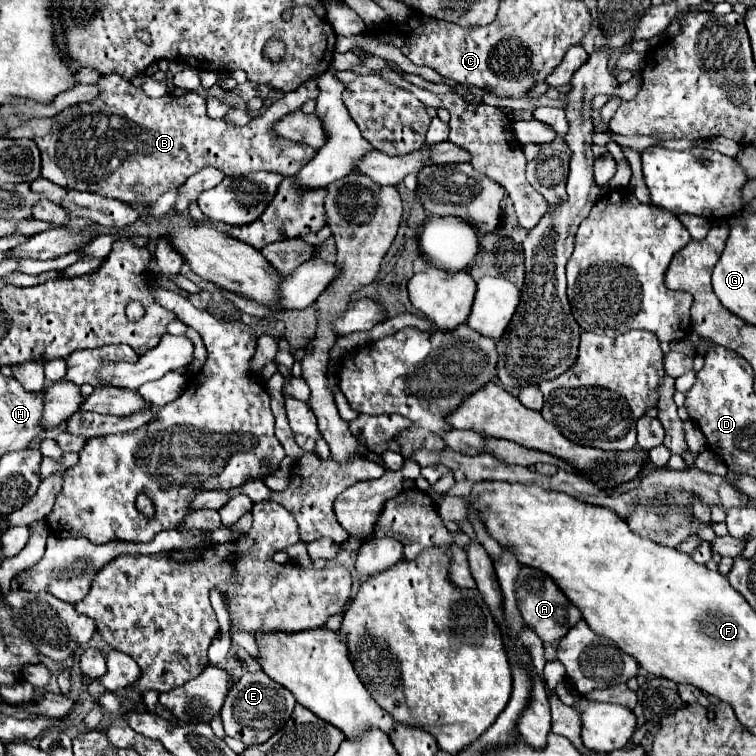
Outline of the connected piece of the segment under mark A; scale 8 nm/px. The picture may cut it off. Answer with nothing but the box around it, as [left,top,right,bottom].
[516,566,580,644]

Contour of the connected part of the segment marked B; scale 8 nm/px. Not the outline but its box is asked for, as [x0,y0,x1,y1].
[34,74,318,204]

